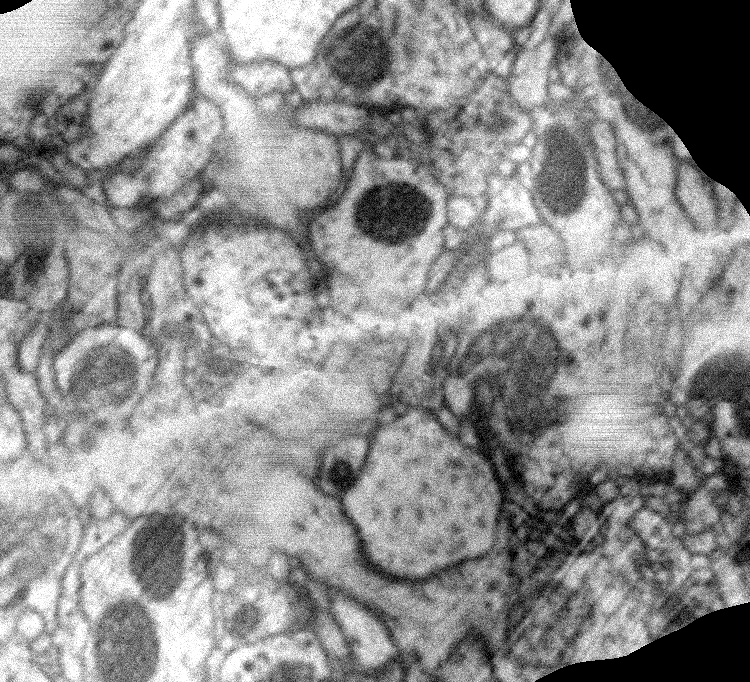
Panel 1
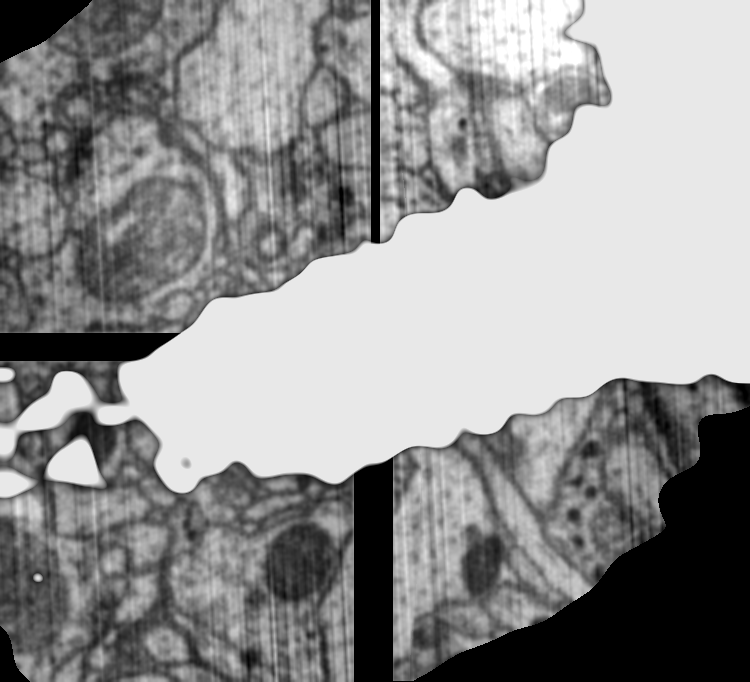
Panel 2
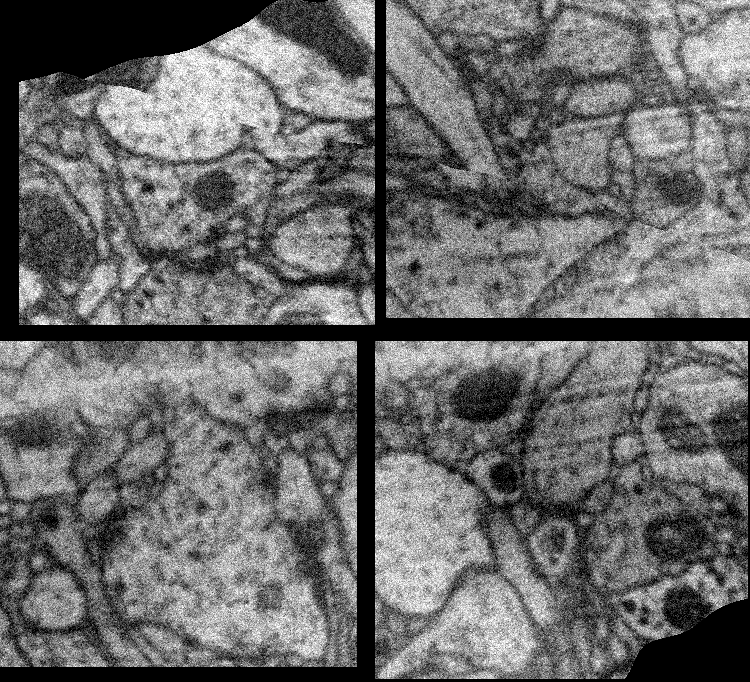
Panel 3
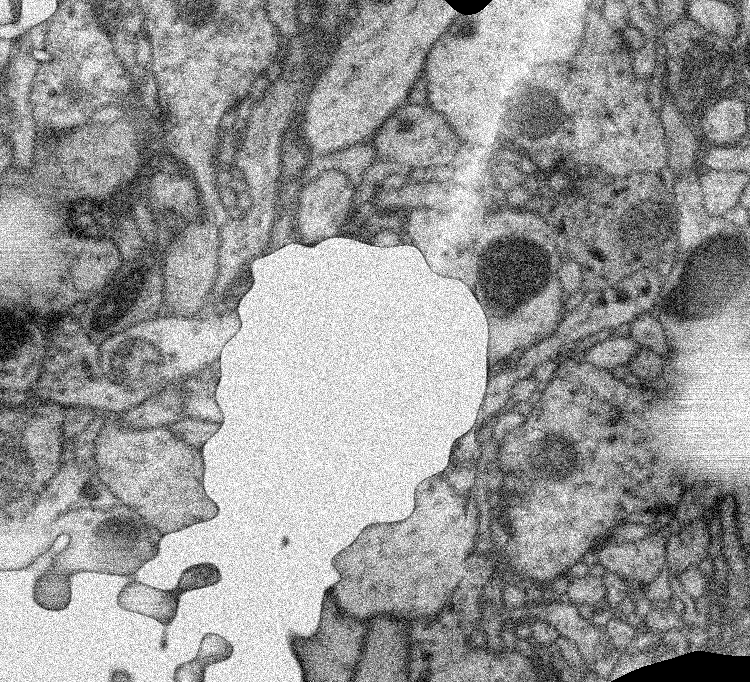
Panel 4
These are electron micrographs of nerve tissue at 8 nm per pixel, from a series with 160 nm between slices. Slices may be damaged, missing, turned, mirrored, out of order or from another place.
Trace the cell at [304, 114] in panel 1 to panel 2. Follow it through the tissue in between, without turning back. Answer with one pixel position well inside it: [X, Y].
[260, 509]

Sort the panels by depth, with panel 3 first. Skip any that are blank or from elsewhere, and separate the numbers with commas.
3, 4, 1, 2

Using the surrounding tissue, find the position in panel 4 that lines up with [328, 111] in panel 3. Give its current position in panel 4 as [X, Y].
[405, 98]

